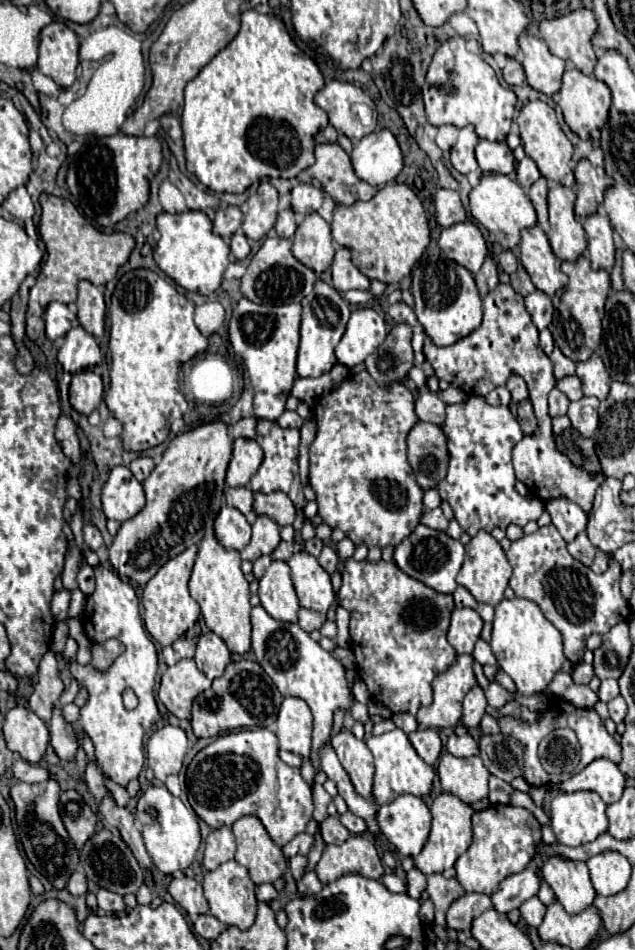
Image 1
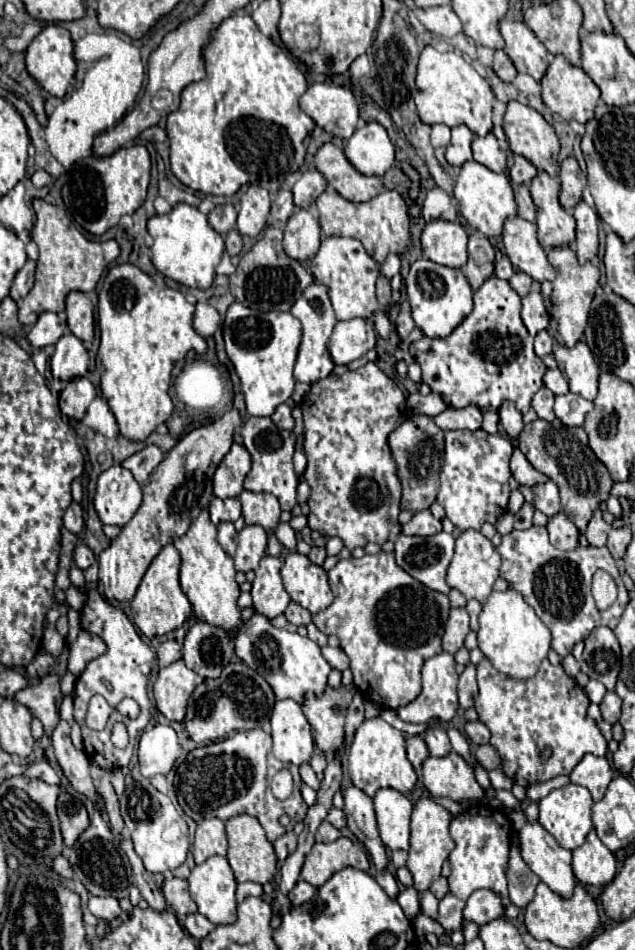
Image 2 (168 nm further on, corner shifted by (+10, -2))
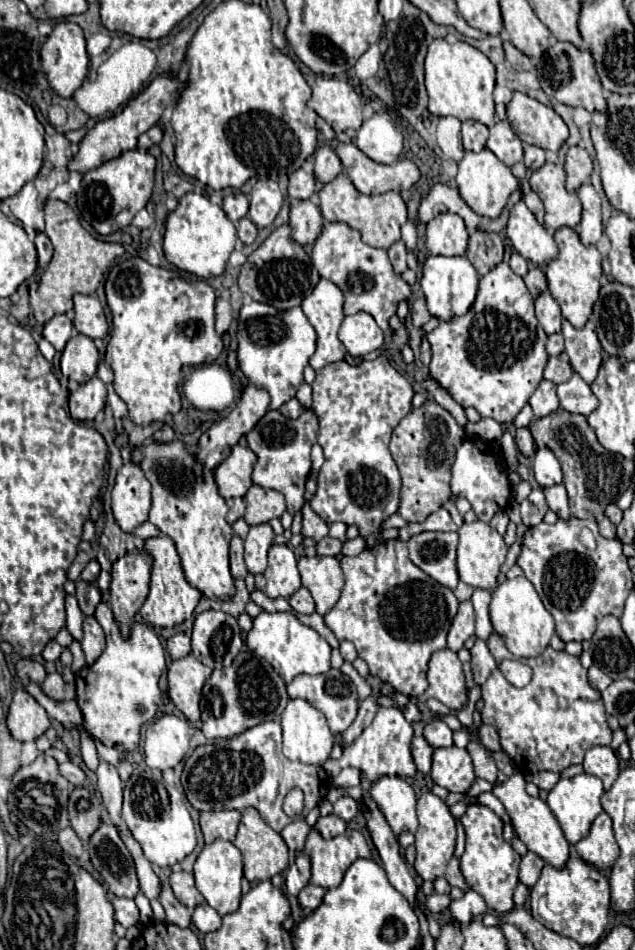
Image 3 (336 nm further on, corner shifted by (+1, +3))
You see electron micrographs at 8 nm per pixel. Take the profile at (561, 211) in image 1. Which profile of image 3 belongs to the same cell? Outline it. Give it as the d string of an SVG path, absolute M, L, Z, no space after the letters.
M543 164L529 178L531 190L539 194L545 204L545 226L559 230L563 226L575 228L581 220L581 200L575 192L565 190L565 170L557 164Z

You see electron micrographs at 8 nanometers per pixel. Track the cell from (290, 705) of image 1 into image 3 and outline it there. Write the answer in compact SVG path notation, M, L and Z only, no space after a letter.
M289 700L283 716L283 754L303 764L323 764L333 748L325 716L305 700Z

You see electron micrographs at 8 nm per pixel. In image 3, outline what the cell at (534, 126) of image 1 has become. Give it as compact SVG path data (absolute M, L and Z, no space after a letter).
M515 92L507 104L507 118L513 132L527 144L541 146L557 152L567 140L569 130L553 108L529 98L523 92Z

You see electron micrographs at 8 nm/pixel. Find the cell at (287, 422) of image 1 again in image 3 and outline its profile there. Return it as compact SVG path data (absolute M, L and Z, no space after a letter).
M291 398L289 402L285 402L285 404L279 408L279 412L281 412L283 416L287 416L287 418L299 418L301 412L303 412L303 406L299 404L297 398Z

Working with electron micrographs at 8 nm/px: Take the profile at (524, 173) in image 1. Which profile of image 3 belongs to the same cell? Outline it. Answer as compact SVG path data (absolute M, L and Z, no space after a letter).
M525 144L525 158L523 158L523 162L525 162L525 166L527 166L529 170L541 168L541 166L545 164L545 150L539 148L539 146L529 146L529 144Z

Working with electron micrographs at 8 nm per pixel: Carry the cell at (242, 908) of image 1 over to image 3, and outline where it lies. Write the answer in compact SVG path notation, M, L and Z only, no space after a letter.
M215 840L211 844L205 844L201 854L195 862L195 882L199 892L205 896L211 908L215 908L221 916L231 914L239 908L241 900L241 878L243 878L243 862L241 852L227 840Z

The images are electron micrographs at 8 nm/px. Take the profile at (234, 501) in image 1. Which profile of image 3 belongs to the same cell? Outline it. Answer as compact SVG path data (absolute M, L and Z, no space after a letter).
M231 498L231 500L227 500L227 506L229 506L229 510L227 510L227 522L233 524L235 520L239 520L243 516L245 504L243 504L241 498Z

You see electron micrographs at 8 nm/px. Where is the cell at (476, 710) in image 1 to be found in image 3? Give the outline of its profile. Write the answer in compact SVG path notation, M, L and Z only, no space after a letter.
M477 638L475 646L471 648L471 668L473 668L475 684L483 684L495 666L497 664L495 664L489 648L487 648L487 642Z

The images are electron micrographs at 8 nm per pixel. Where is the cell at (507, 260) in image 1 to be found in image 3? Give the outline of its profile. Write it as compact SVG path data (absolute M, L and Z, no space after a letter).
M513 252L509 264L511 264L511 270L513 270L515 274L519 274L519 276L525 276L525 274L527 274L527 262L525 262L525 258L523 258L521 254Z

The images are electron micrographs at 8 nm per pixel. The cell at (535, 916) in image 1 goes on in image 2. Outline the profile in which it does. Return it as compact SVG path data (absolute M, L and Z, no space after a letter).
M512 845L512 849L510 849L510 867L508 867L510 901L518 909L526 909L526 905L534 899L534 889L536 889L538 883L540 883L538 875L530 871L530 867L520 857L520 851Z

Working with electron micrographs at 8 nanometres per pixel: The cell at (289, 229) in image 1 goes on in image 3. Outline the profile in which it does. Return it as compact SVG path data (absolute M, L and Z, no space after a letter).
M303 168L293 172L289 178L289 198L293 198L293 200L309 198L315 192L315 188L317 188L317 178L313 174L305 172Z

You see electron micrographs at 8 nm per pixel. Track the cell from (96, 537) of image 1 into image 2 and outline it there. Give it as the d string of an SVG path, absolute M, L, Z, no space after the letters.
M80 543L80 545L76 547L76 551L74 551L74 563L76 563L80 569L88 569L90 565L96 563L96 557L94 557L94 553L92 553L92 549L90 549L88 545Z

